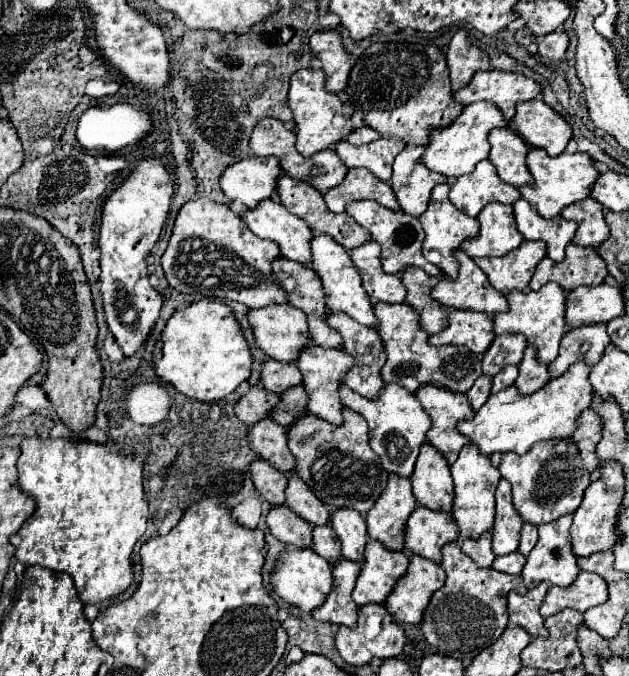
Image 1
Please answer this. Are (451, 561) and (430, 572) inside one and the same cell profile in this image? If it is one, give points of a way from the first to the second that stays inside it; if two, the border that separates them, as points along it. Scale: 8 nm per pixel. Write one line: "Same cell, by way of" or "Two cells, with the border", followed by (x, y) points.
Two cells, with the border (419, 624), (422, 622), (424, 611), (429, 605), (434, 591), (441, 589), (445, 583), (446, 572), (441, 564)

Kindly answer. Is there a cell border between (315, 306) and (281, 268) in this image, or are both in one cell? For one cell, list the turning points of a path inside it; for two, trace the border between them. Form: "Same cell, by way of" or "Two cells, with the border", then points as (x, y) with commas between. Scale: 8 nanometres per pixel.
Same cell, by way of (317, 299), (296, 275)

